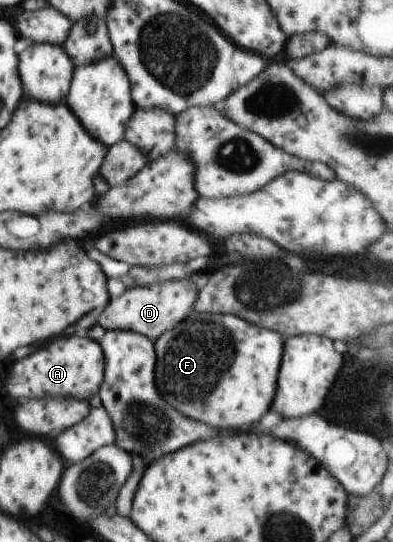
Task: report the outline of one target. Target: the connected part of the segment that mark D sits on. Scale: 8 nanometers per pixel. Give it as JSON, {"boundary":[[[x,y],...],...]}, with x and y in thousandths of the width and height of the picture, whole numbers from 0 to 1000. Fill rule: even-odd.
{"boundary":[[[486,515],[420,517],[382,528],[328,531],[300,552],[270,561],[252,585],[252,600],[267,611],[328,609],[394,629],[410,616],[450,603],[450,596],[481,585],[501,550],[504,535]]]}

